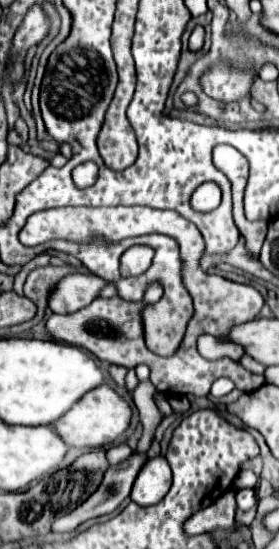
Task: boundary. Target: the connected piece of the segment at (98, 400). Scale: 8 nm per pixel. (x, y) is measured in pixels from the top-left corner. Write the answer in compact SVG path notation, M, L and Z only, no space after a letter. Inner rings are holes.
M102 385L94 391L88 391L84 395L84 399L80 399L52 427L58 431L58 435L64 439L64 443L70 445L70 447L100 449L100 447L112 445L122 433L126 433L126 429L130 427L130 419L132 419L130 405L110 385Z

